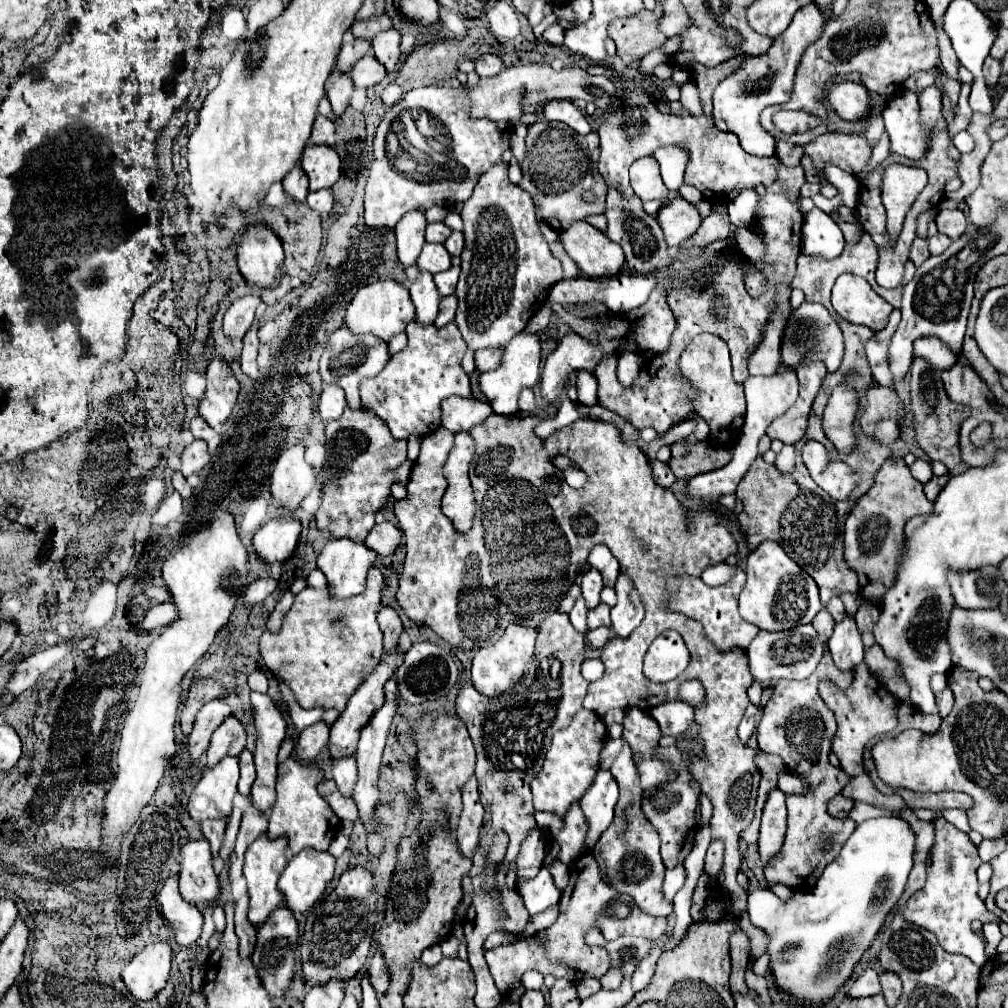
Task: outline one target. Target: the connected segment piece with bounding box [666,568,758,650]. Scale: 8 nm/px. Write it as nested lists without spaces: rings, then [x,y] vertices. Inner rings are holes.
[[[740,568],[728,584],[718,586],[718,588],[706,586],[700,578],[694,578],[694,576],[671,576],[667,580],[667,593],[671,597],[666,601],[666,606],[702,622],[708,640],[712,640],[720,650],[730,650],[734,646],[740,646],[742,650],[746,650],[748,644],[758,634],[758,628],[746,624],[742,616],[738,614],[738,596],[744,584],[746,584],[746,574]]]

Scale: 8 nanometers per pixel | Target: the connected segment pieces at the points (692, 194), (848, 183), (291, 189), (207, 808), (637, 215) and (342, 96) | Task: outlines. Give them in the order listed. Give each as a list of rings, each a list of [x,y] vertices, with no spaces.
[[[685,183],[679,188],[679,193],[685,200],[692,204],[704,199],[703,194],[697,188]]]
[[[827,163],[822,171],[824,176],[830,180],[830,184],[834,184],[838,192],[842,194],[844,204],[854,210],[858,204],[858,194],[860,194],[860,182],[856,180],[856,176],[846,174],[842,168],[831,163]]]
[[[296,166],[296,168],[284,178],[282,186],[284,186],[284,192],[286,192],[292,200],[296,200],[296,202],[306,202],[308,178],[304,176],[304,172],[302,172],[300,166]]]
[[[224,756],[214,768],[206,768],[200,782],[190,794],[190,816],[196,822],[208,818],[228,818],[232,812],[232,798],[238,792],[238,776],[238,758],[232,756]]]
[[[608,188],[606,218],[608,218],[606,236],[612,242],[618,242],[622,246],[624,256],[626,256],[626,266],[628,266],[630,272],[648,276],[648,272],[658,272],[662,268],[662,264],[670,258],[670,248],[664,242],[662,228],[658,226],[656,218],[652,218],[650,214],[646,214],[642,210],[642,202],[640,202],[638,196],[624,198],[614,188]]]
[[[340,74],[338,80],[334,82],[334,86],[326,92],[330,104],[332,104],[332,110],[336,116],[342,116],[344,110],[348,108],[350,104],[350,96],[354,92],[354,84],[352,84],[352,78],[348,74]]]

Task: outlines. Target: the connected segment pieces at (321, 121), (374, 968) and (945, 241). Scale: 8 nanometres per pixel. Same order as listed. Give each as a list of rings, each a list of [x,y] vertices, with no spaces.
[[[318,114],[314,120],[314,126],[312,126],[312,140],[318,144],[324,144],[332,134],[334,134],[334,124],[328,118]]]
[[[374,954],[370,958],[370,980],[372,980],[372,986],[378,990],[378,992],[386,992],[388,986],[390,986],[390,976],[388,976],[388,966],[386,966],[386,960],[382,958],[382,954]]]
[[[936,234],[928,242],[930,242],[930,252],[932,254],[942,254],[952,244],[952,240],[948,236],[944,236],[944,234]]]

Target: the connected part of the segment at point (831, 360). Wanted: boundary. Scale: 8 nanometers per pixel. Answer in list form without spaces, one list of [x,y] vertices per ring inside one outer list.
[[[800,304],[800,308],[792,310],[792,314],[786,320],[780,352],[782,352],[782,362],[788,368],[806,364],[802,360],[820,360],[826,364],[828,372],[836,372],[842,364],[842,352],[844,352],[842,330],[822,304]]]

